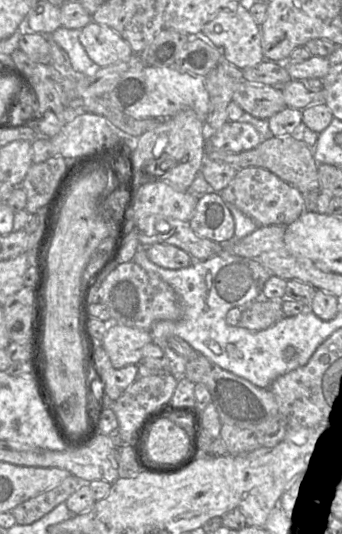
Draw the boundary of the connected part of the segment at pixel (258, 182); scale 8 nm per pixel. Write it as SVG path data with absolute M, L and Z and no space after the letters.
M262 167L238 169L235 177L220 194L227 204L236 206L241 212L252 218L259 227L270 225L287 226L306 211L302 193Z

